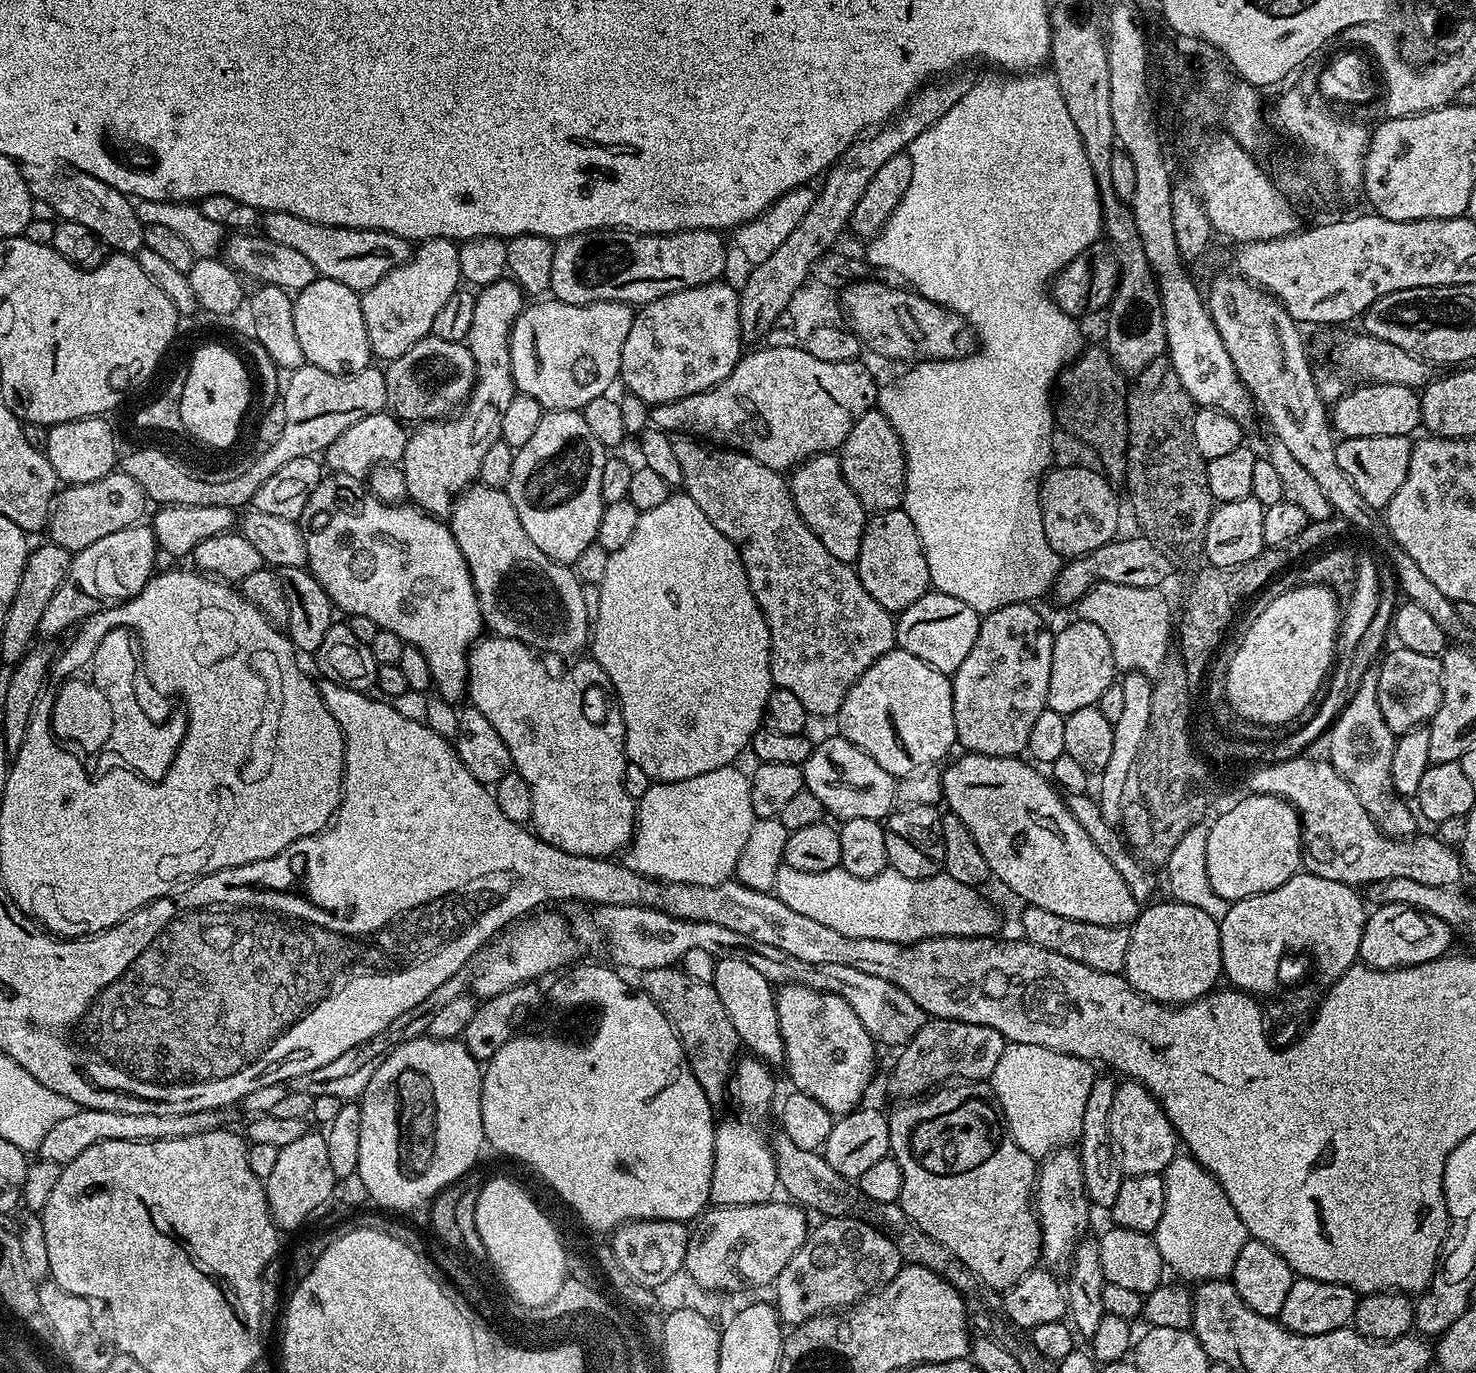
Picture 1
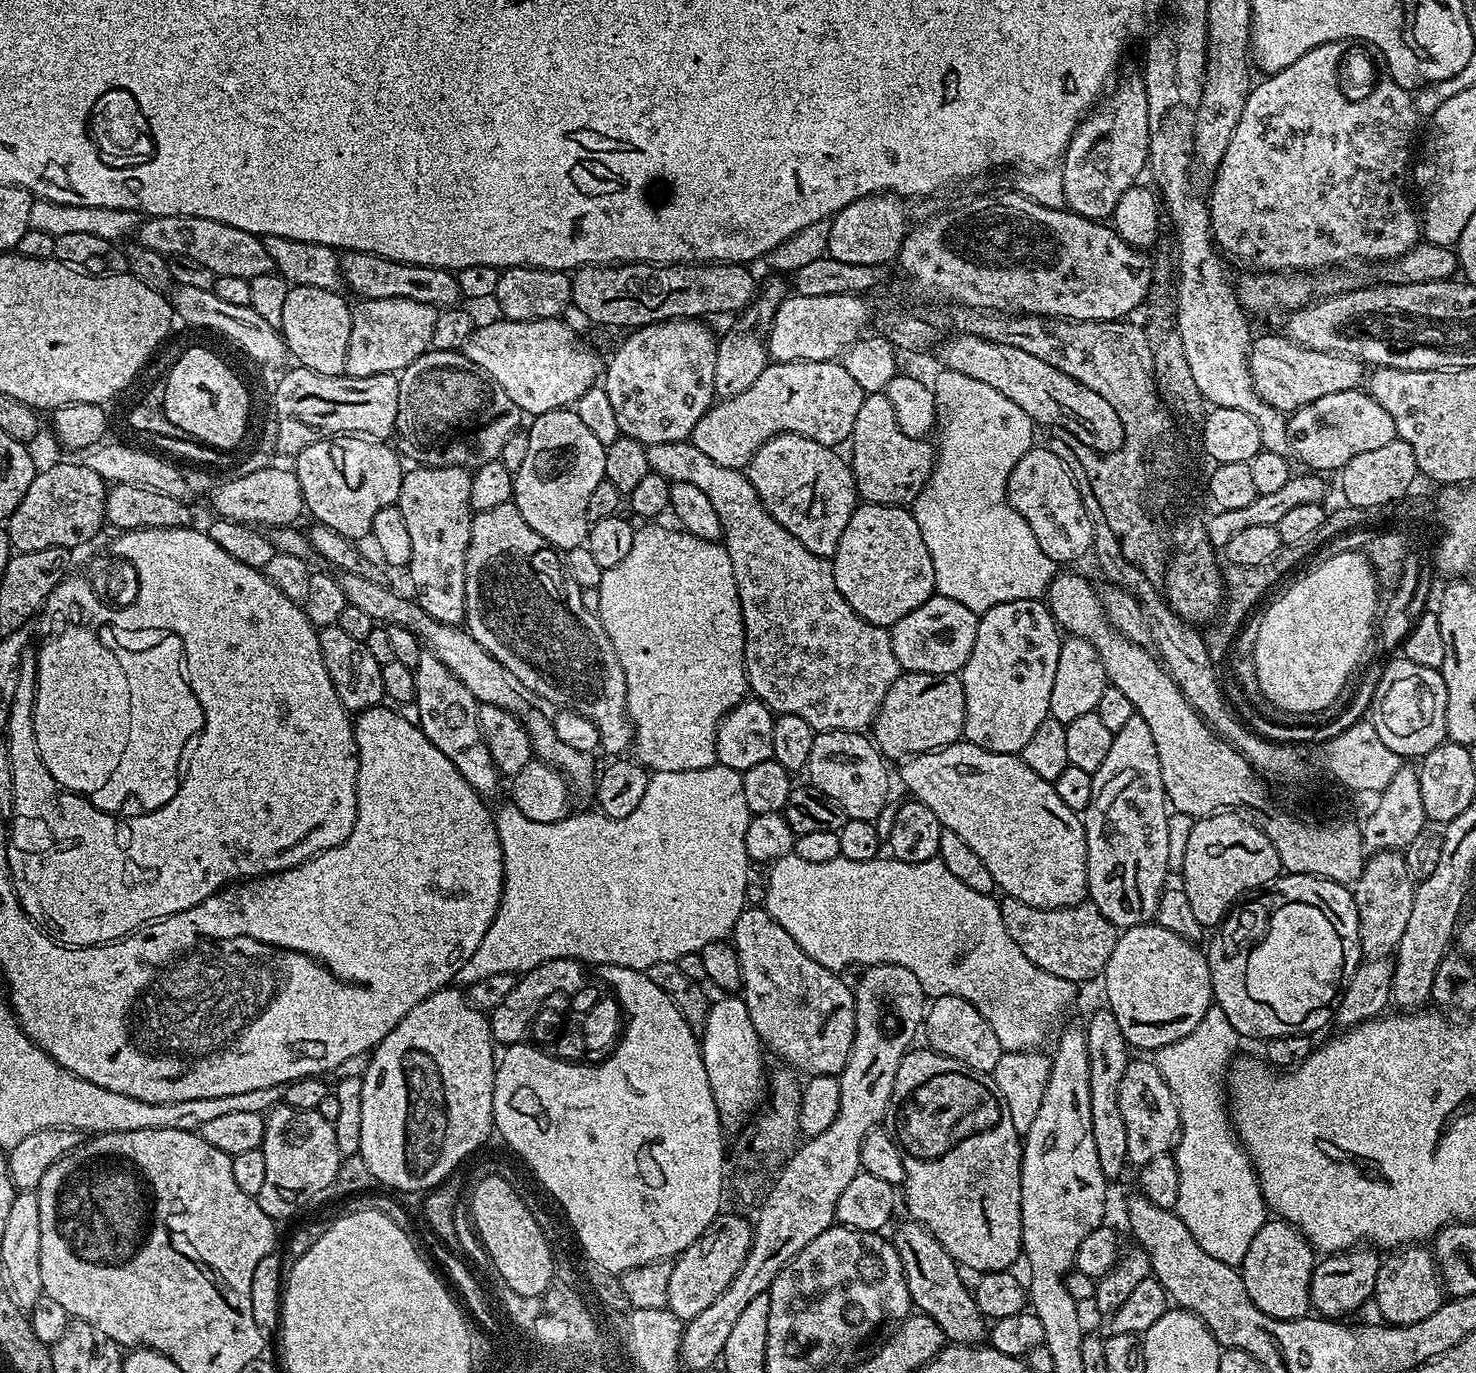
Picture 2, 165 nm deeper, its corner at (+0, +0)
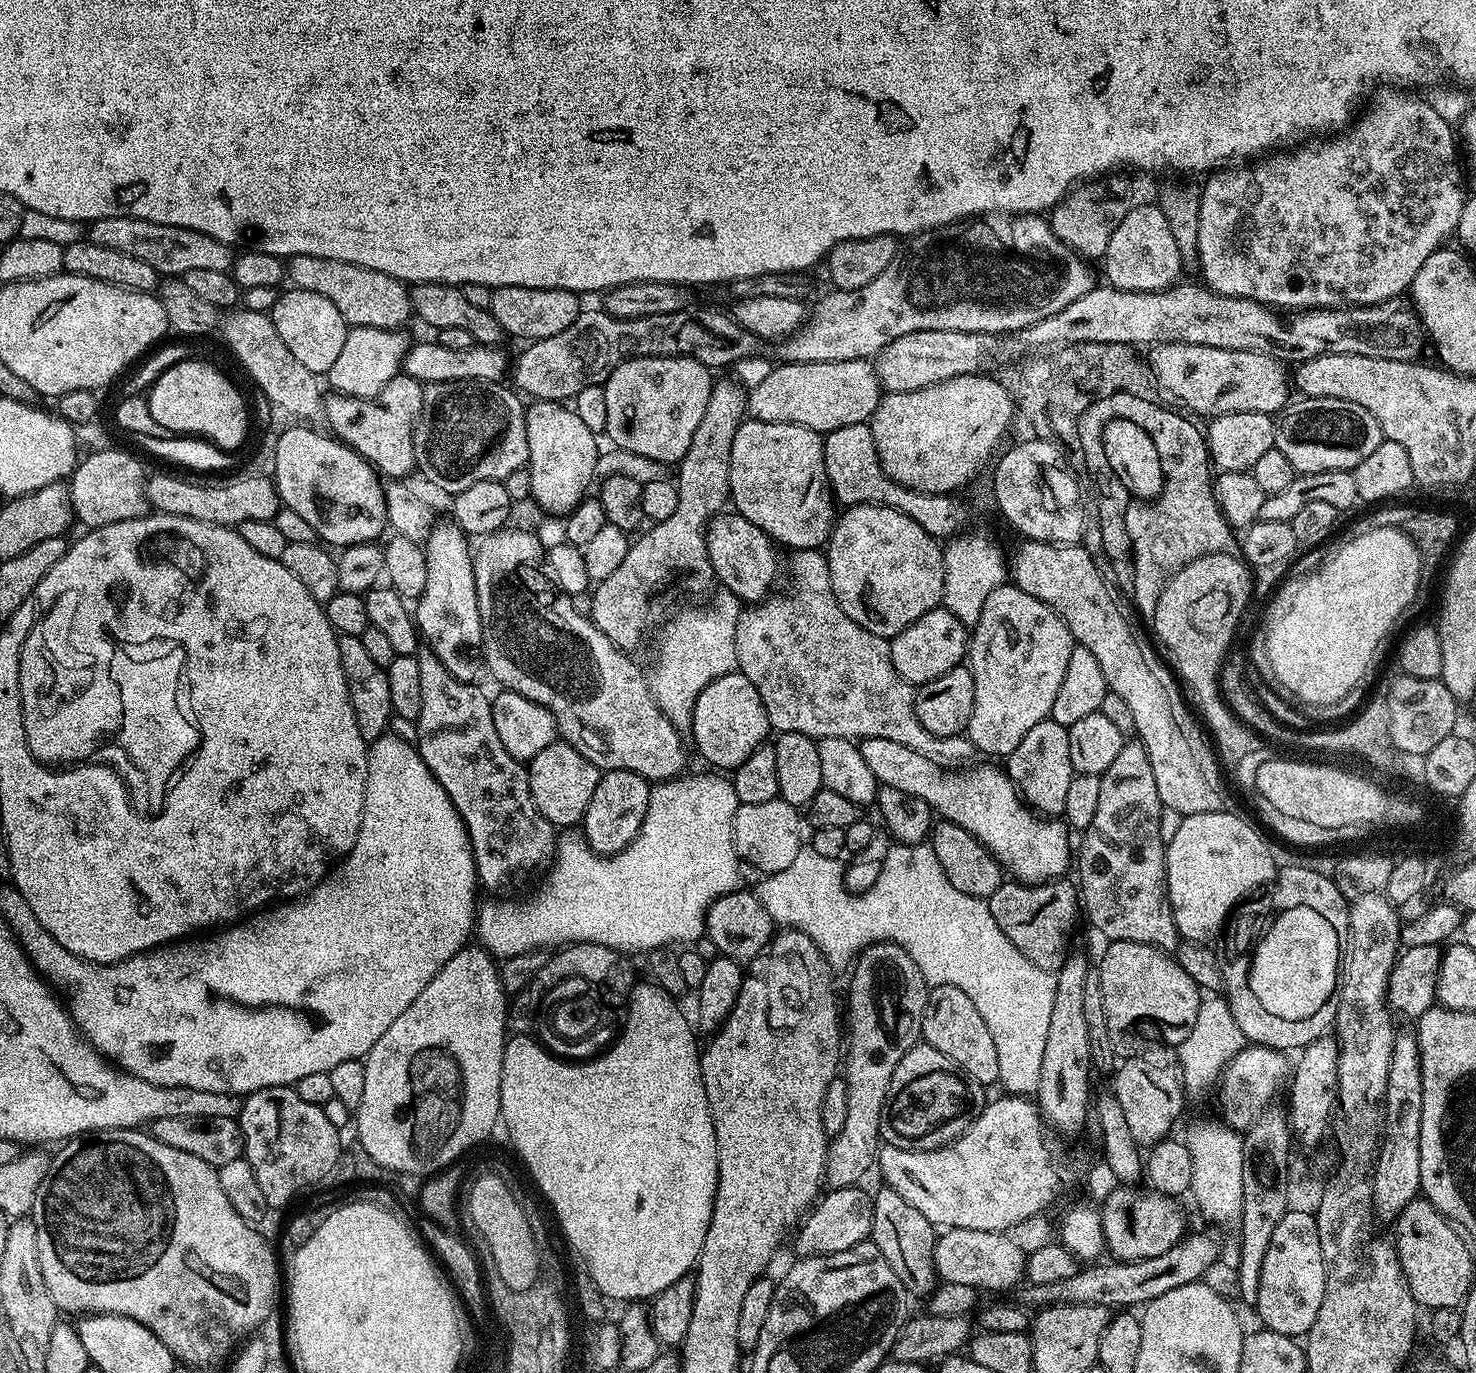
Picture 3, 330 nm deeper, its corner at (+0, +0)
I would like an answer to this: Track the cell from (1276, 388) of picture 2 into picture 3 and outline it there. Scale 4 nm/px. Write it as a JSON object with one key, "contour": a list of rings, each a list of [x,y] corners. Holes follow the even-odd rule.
{"contour":[[[1158,344],[1151,349],[1152,352],[1148,356],[1148,368],[1152,371],[1152,376],[1156,379],[1156,384],[1169,396],[1172,400],[1177,400],[1181,404],[1181,409],[1187,410],[1193,417],[1205,416],[1211,418],[1213,416],[1221,416],[1222,414],[1234,414],[1235,412],[1266,412],[1276,414],[1281,411],[1289,403],[1288,388],[1290,392],[1290,380],[1284,374],[1285,365],[1281,361],[1275,360],[1272,356],[1267,356],[1261,352],[1251,352],[1250,350],[1218,350],[1214,346],[1198,346],[1197,344]]]}

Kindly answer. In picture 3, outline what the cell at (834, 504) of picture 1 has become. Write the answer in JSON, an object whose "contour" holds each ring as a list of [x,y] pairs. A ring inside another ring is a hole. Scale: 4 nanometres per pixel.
{"contour":[[[745,419],[734,434],[734,446],[730,446],[728,494],[731,507],[738,515],[746,518],[746,522],[754,522],[754,526],[758,526],[758,530],[765,532],[777,545],[785,544],[791,550],[823,549],[834,523],[834,497],[828,487],[824,436],[797,424]]]}

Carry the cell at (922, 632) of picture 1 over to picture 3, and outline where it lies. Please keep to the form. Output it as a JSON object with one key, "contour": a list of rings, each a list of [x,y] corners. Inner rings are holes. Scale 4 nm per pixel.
{"contour":[[[941,606],[922,614],[922,618],[918,618],[910,626],[906,626],[906,630],[902,630],[897,636],[891,637],[890,643],[892,645],[894,670],[898,670],[898,674],[906,683],[919,686],[934,682],[934,678],[942,678],[942,674],[961,667],[965,663],[970,643],[970,632],[962,621],[954,618],[954,614],[950,614],[947,608]]]}

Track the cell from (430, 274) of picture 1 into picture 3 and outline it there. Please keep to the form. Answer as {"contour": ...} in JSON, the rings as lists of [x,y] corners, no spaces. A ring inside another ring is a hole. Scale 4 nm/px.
{"contour":[[[349,327],[346,342],[326,374],[326,384],[328,380],[331,391],[342,396],[355,396],[359,400],[379,397],[382,386],[401,375],[404,356],[410,347],[410,340],[404,334],[395,328]]]}

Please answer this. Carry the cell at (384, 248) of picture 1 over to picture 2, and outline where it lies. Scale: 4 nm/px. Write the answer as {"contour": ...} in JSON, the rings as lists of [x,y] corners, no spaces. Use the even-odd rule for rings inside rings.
{"contour":[[[344,252],[340,256],[340,279],[357,292],[357,297],[366,300],[410,298],[414,302],[426,302],[437,310],[443,310],[453,307],[461,299],[460,287],[449,269],[403,264],[369,252]]]}

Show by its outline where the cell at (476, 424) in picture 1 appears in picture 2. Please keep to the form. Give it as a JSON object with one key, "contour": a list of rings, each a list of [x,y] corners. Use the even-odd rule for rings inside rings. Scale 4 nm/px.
{"contour":[[[427,468],[405,471],[398,507],[410,533],[410,562],[406,575],[416,587],[414,599],[422,611],[443,624],[464,624],[466,550],[474,515],[470,506],[472,472],[466,468]]]}

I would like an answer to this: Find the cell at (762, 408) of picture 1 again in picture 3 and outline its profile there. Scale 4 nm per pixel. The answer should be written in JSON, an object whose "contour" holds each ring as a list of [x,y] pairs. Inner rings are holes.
{"contour":[[[868,358],[817,364],[784,362],[779,366],[747,393],[748,412],[757,420],[797,424],[827,434],[842,426],[871,421],[882,399],[875,363]]]}

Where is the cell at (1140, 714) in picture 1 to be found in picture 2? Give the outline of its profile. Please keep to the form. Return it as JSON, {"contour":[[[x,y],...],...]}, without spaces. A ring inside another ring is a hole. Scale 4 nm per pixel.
{"contour":[[[1132,715],[1128,721],[1122,725],[1122,730],[1112,733],[1112,741],[1110,742],[1110,750],[1106,753],[1106,758],[1102,761],[1102,766],[1098,766],[1098,770],[1092,773],[1092,793],[1090,794],[1090,802],[1082,813],[1084,822],[1084,833],[1086,834],[1086,866],[1088,867],[1088,895],[1087,899],[1102,914],[1102,918],[1106,918],[1117,928],[1123,930],[1125,928],[1133,928],[1134,926],[1142,926],[1143,924],[1153,923],[1156,919],[1156,911],[1158,910],[1158,898],[1162,894],[1162,890],[1169,883],[1168,875],[1170,869],[1168,859],[1170,858],[1170,830],[1168,829],[1168,817],[1170,808],[1168,805],[1168,795],[1164,793],[1162,786],[1162,766],[1158,766],[1158,746],[1154,746],[1154,737],[1150,734],[1150,726],[1146,724],[1146,718]]]}

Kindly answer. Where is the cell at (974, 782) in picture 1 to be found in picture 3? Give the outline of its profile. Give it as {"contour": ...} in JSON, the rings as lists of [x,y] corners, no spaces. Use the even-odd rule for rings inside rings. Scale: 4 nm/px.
{"contour":[[[870,738],[861,739],[859,746],[876,781],[922,798],[932,807],[933,813],[970,830],[970,834],[977,836],[1007,871],[1009,868],[1016,875],[1013,877],[1017,881],[1042,884],[1045,880],[1055,880],[1067,873],[1064,871],[1071,860],[1073,863],[1074,844],[1068,841],[1070,829],[1067,823],[1060,818],[1037,818],[1016,791],[1007,771],[980,768],[965,780],[959,780],[956,776],[943,776],[937,761],[898,742]]]}

